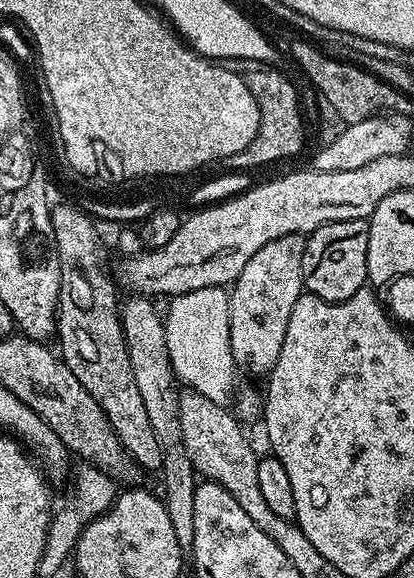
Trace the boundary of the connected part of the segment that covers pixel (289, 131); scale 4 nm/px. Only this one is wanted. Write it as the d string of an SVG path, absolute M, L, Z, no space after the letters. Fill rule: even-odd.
M253 68L250 74L244 75L247 88L251 88L251 96L255 96L255 104L259 104L259 132L243 152L235 156L227 156L219 164L220 169L225 172L249 172L252 166L269 166L272 162L281 162L284 158L293 158L301 150L305 142L305 130L301 127L301 102L297 99L297 90L293 82L285 74L273 70L277 68Z

